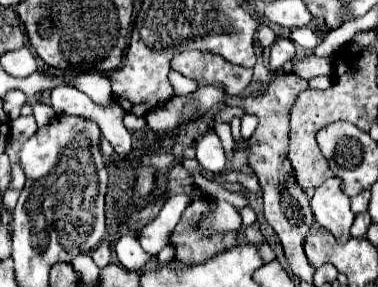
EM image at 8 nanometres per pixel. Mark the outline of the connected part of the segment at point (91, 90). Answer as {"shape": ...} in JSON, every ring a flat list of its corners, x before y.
{"shape":[[104,73,74,75,74,77,70,77,70,81,72,81,72,87,86,93,100,107,110,107,114,103,114,99,110,95,110,79]]}

